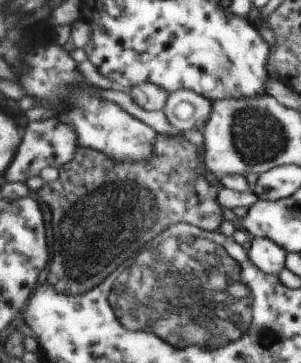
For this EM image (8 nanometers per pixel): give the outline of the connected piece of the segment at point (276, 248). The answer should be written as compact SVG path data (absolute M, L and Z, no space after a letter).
M254 237L249 248L249 260L265 274L279 274L285 268L285 248L265 237Z

